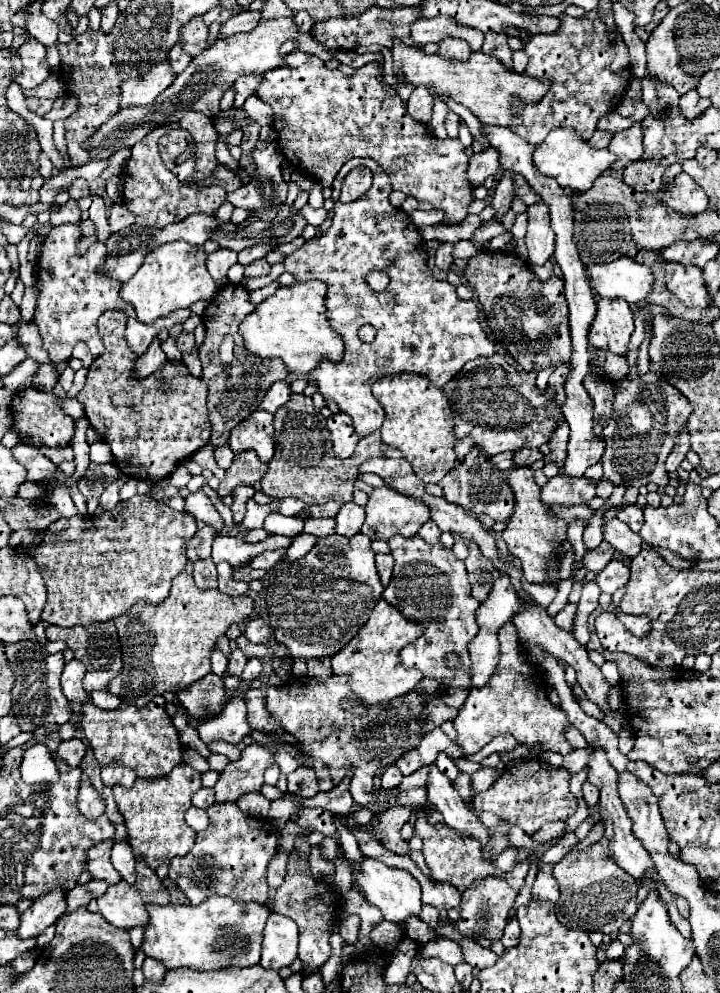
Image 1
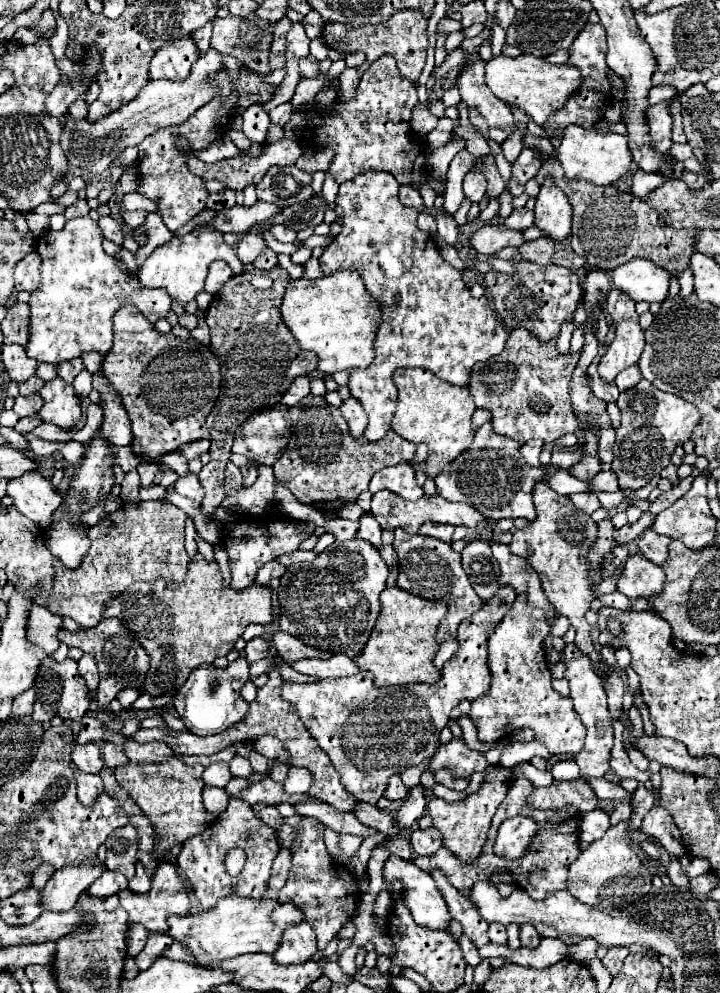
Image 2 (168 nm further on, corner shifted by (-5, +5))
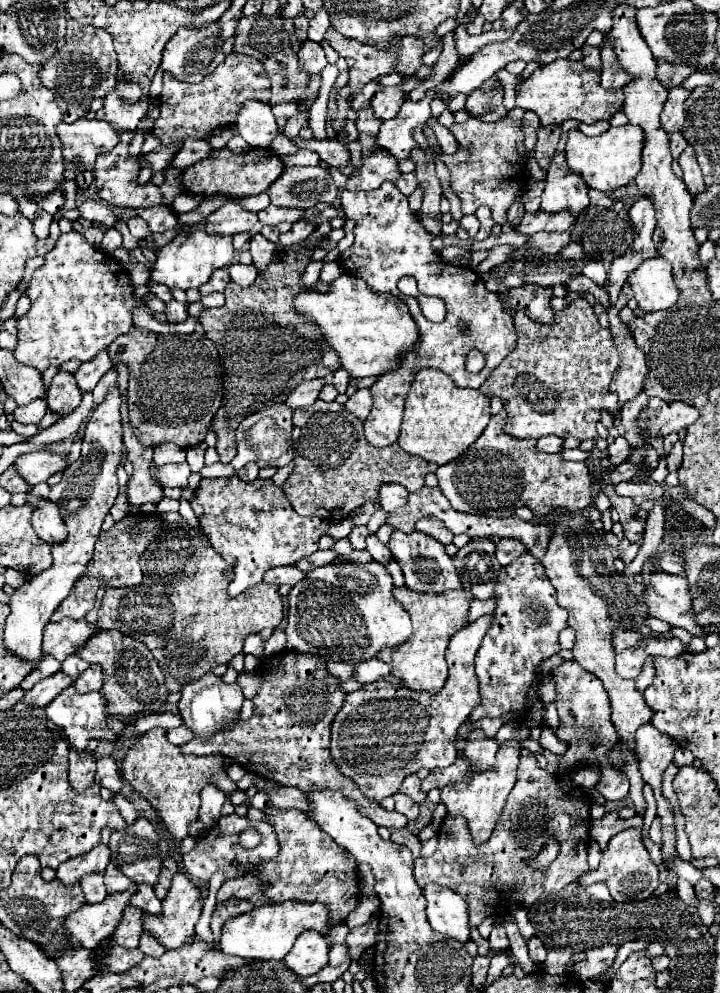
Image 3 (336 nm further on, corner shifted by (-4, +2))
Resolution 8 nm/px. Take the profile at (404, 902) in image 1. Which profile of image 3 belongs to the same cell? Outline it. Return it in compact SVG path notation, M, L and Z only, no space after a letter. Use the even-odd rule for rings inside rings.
M428 885L424 891L428 901L428 921L436 933L458 939L460 943L470 941L470 921L466 901L448 887Z

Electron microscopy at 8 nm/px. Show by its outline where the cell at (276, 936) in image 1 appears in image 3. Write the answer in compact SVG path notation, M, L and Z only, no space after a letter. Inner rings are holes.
M304 931L292 947L292 951L284 957L286 965L300 977L316 975L328 963L328 943L316 931Z

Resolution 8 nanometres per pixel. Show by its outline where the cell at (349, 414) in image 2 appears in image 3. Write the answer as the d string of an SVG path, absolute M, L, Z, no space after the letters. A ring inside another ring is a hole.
M358 389L358 391L348 399L346 407L348 407L350 413L354 413L358 419L364 421L364 419L368 417L370 409L372 409L372 393L370 393L370 389Z

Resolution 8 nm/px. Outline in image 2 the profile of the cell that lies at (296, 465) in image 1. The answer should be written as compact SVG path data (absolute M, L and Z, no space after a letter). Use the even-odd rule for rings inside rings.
M305 396L301 404L289 408L289 420L291 438L283 456L273 464L275 482L289 488L299 502L311 504L317 510L335 512L335 504L357 500L357 496L367 490L369 480L377 470L395 466L401 460L411 462L415 454L415 444L397 436L393 430L377 442L365 438L353 440L339 408L327 404L323 396Z

